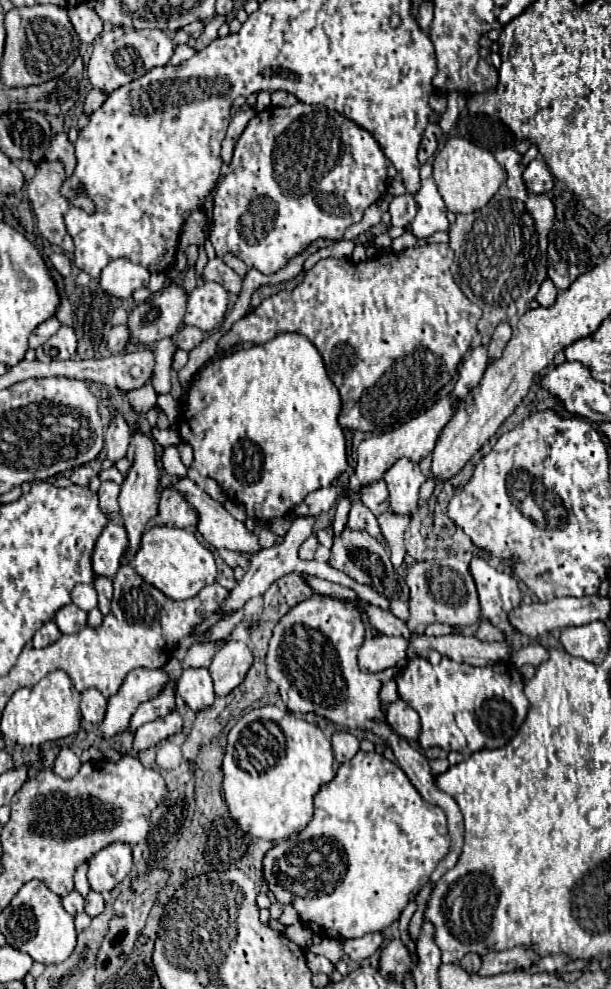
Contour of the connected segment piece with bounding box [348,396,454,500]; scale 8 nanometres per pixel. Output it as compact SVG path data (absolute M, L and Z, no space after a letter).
M452 396L442 398L440 402L436 402L428 412L424 412L422 416L410 420L408 424L382 434L382 436L372 436L368 440L364 440L358 446L358 464L354 470L354 480L350 480L348 484L348 492L352 496L352 500L356 500L356 496L360 494L362 486L374 484L378 480L382 480L382 476L386 474L386 470L398 460L398 458L410 458L410 462L420 462L422 458L426 458L428 454L432 454L436 440L440 436L440 432L444 430L444 426L448 424L448 420L452 418Z

